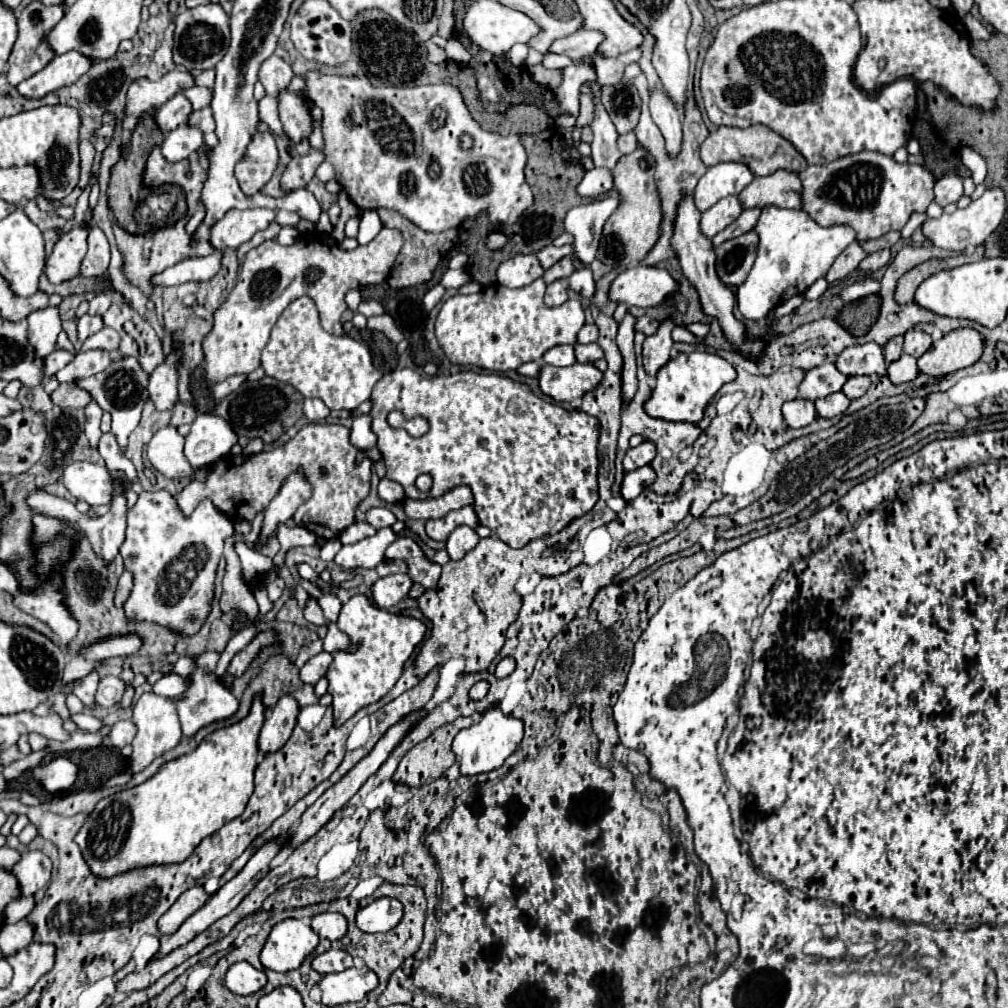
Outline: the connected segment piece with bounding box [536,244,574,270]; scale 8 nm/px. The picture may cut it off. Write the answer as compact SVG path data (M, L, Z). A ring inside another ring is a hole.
M546 246L544 250L540 250L536 256L538 256L538 262L540 262L540 266L546 270L546 268L550 268L550 266L554 266L560 258L564 258L564 256L568 256L568 254L572 254L574 250L572 250L572 246L560 246L560 248L556 248L556 246Z

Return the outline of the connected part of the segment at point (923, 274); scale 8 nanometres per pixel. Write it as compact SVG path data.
M978 246L972 256L958 254L958 256L952 256L952 258L944 258L944 260L928 260L928 262L922 262L920 266L914 266L912 270L908 270L898 280L896 290L894 290L894 300L900 306L910 304L914 300L914 292L920 286L922 280L926 280L928 276L932 276L932 274L936 274L940 270L952 270L952 268L962 266L962 264L968 264L968 262L978 262L978 260L982 260L982 256L984 256L984 246Z

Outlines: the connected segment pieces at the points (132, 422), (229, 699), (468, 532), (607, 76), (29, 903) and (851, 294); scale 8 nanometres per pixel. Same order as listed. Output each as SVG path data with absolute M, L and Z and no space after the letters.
M120 358L116 362L112 362L104 372L94 374L88 378L88 392L92 396L92 400L104 410L112 414L112 434L118 440L120 452L124 454L128 448L128 436L130 432L138 426L140 422L140 412L144 406L144 400L148 398L148 376L146 372L140 368L136 358Z
M216 652L200 654L196 658L196 670L188 676L188 689L180 698L174 700L184 736L196 734L202 726L206 726L210 722L230 718L238 710L238 700L234 698L234 694L229 689L222 685L220 678L214 674L218 660L220 660L220 654L216 654Z
M458 526L450 532L446 540L446 550L452 560L462 560L464 554L478 544L478 540L478 534L470 526Z
M634 48L626 54L620 54L616 58L596 58L596 76L598 76L598 84L600 86L612 86L618 84L622 80L624 68L632 62L640 60L640 48Z
M30 896L30 898L20 898L20 900L16 900L16 902L12 902L8 908L6 908L6 916L8 916L8 924L14 924L16 920L22 920L22 918L26 918L30 912L32 912L32 908L34 908L34 898Z
M866 278L866 280L860 280L860 282L854 282L854 284L846 286L838 296L847 304L854 302L854 300L860 300L860 298L864 298L864 296L868 296L868 294L876 294L878 288L880 288L878 280Z

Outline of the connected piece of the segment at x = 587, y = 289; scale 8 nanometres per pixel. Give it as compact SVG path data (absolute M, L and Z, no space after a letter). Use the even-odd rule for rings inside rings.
M578 268L578 270L574 270L574 272L566 278L566 282L568 282L568 286L570 286L576 294L580 294L580 296L584 296L584 298L592 298L592 296L594 296L596 284L594 284L592 270L590 270L590 268Z

